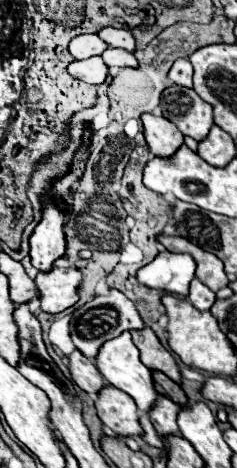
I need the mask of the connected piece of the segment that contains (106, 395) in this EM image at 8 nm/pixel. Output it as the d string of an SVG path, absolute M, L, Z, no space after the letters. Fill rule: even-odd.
M106 386L96 400L98 418L118 436L142 436L138 408L128 394L114 386Z

